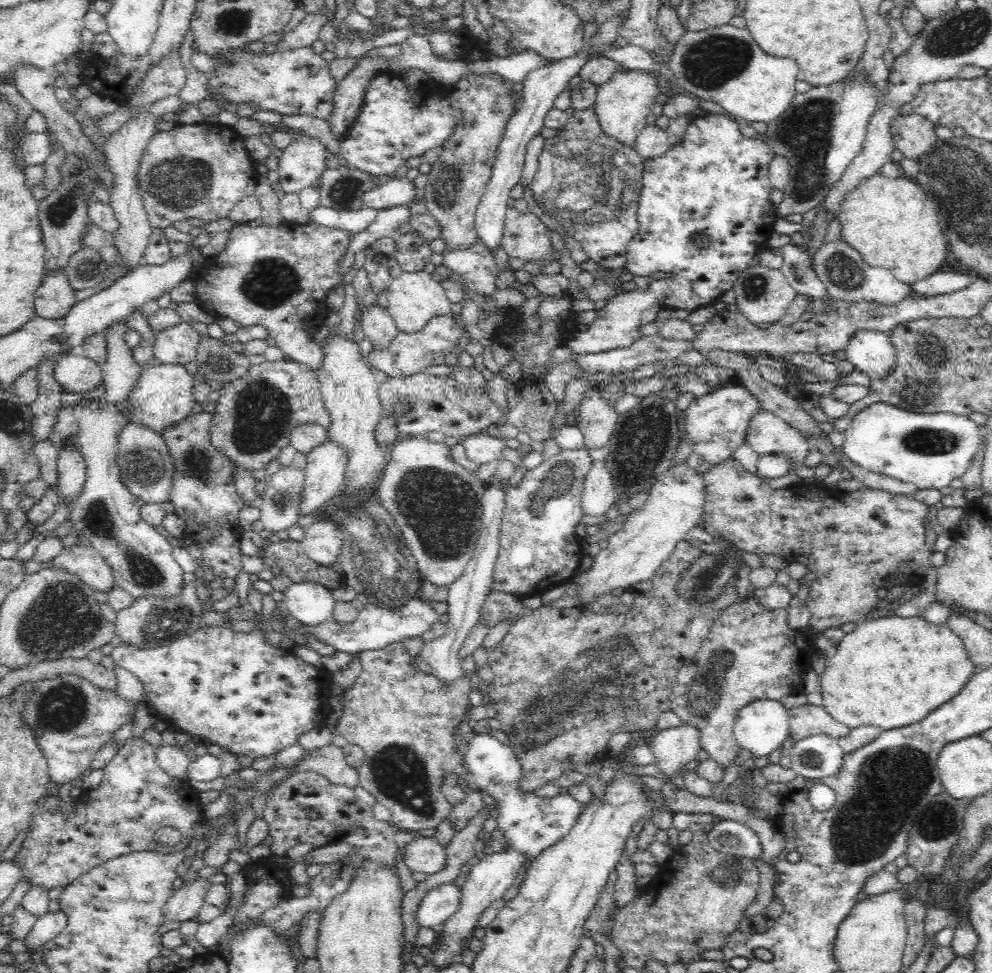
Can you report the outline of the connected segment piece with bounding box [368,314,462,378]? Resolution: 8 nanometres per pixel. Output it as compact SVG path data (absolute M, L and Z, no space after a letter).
M452 314L431 318L422 330L414 333L398 332L388 349L374 349L369 355L370 368L379 371L379 377L402 378L423 372L429 366L444 365L446 355L452 353L462 336L462 329Z

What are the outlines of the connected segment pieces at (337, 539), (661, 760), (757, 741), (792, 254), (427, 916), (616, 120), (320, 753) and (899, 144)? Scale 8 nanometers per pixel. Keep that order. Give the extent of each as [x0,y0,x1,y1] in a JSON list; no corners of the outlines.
[[300,519,344,566],[651,725,701,780],[733,698,789,759],[780,245,832,306],[416,880,462,930],[593,69,660,147],[295,744,359,788],[890,112,938,160]]

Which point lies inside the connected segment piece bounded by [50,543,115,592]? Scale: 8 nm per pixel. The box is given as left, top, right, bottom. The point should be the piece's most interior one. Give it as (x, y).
(84, 561)

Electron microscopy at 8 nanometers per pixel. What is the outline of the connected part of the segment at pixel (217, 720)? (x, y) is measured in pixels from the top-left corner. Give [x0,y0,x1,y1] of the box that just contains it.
[111,619,332,761]

